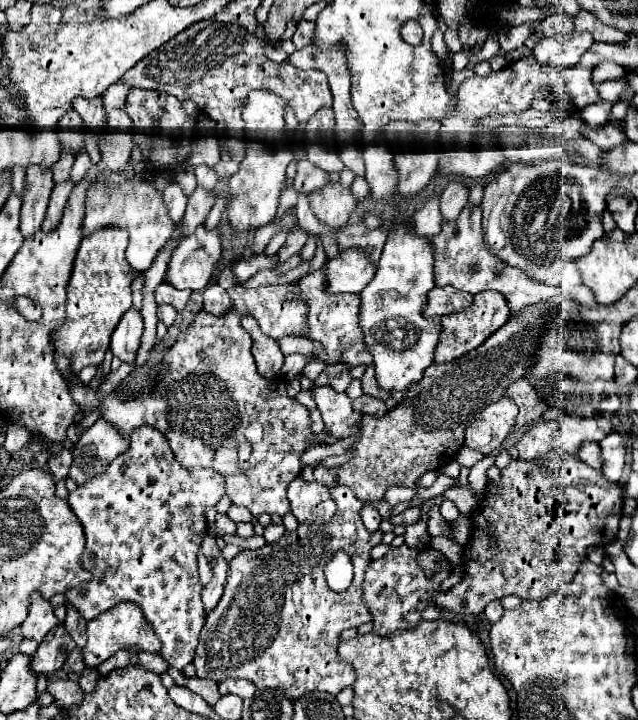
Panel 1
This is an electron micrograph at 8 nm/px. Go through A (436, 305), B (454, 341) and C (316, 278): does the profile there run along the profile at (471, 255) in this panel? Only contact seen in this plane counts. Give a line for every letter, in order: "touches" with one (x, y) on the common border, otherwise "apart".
A: touches (455, 288)
B: touches (498, 293)
C: apart

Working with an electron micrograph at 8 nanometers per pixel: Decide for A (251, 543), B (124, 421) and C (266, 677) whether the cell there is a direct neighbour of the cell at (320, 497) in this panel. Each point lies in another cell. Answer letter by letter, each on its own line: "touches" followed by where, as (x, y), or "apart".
A: apart
B: touches (286, 492)
C: touches (333, 513)

